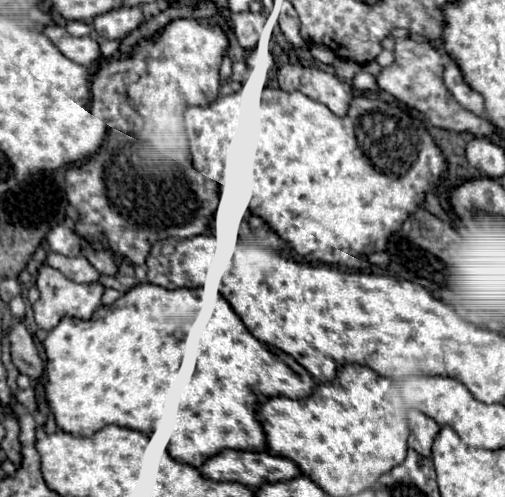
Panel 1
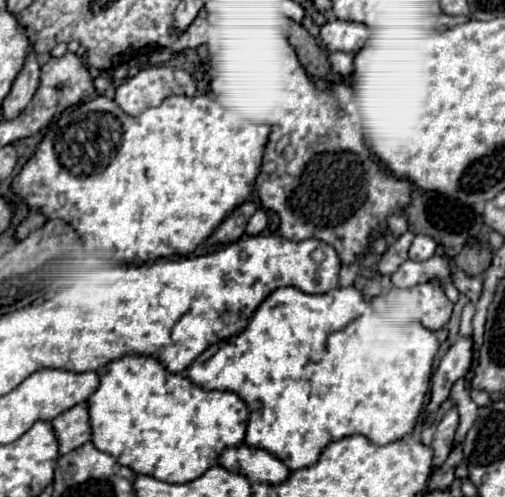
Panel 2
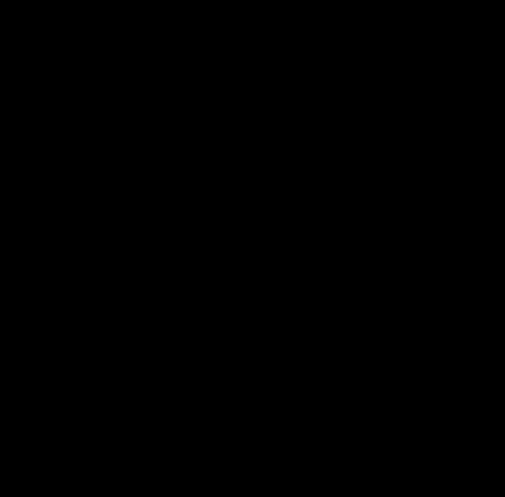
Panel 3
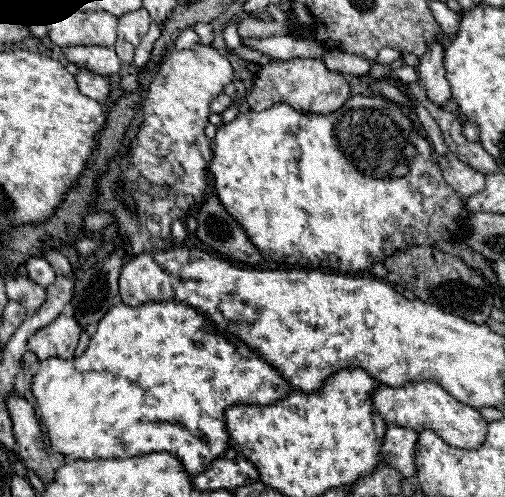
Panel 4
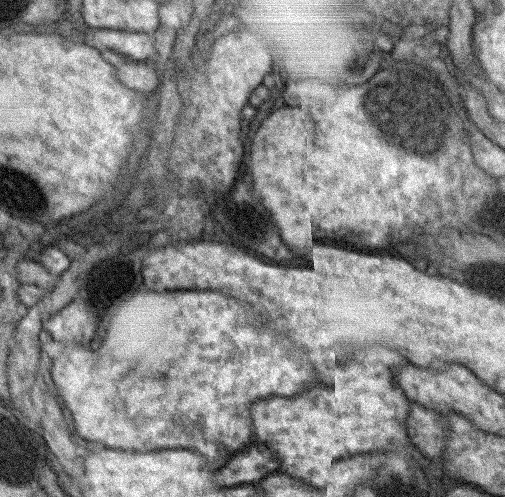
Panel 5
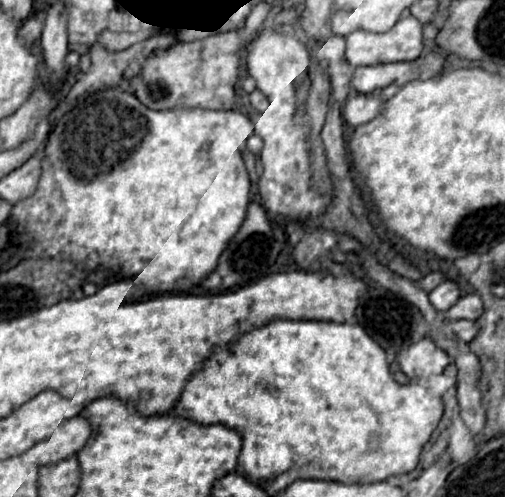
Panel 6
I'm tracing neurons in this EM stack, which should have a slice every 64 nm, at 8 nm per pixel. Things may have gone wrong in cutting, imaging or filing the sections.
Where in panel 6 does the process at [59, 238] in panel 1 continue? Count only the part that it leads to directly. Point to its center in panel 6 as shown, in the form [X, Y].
[441, 299]

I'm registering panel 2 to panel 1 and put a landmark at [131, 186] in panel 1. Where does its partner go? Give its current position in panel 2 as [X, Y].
[348, 189]

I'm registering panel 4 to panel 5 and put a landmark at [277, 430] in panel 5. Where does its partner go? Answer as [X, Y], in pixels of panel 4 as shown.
[258, 438]

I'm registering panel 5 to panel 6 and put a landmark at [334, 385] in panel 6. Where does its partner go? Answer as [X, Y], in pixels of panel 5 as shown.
[161, 353]

